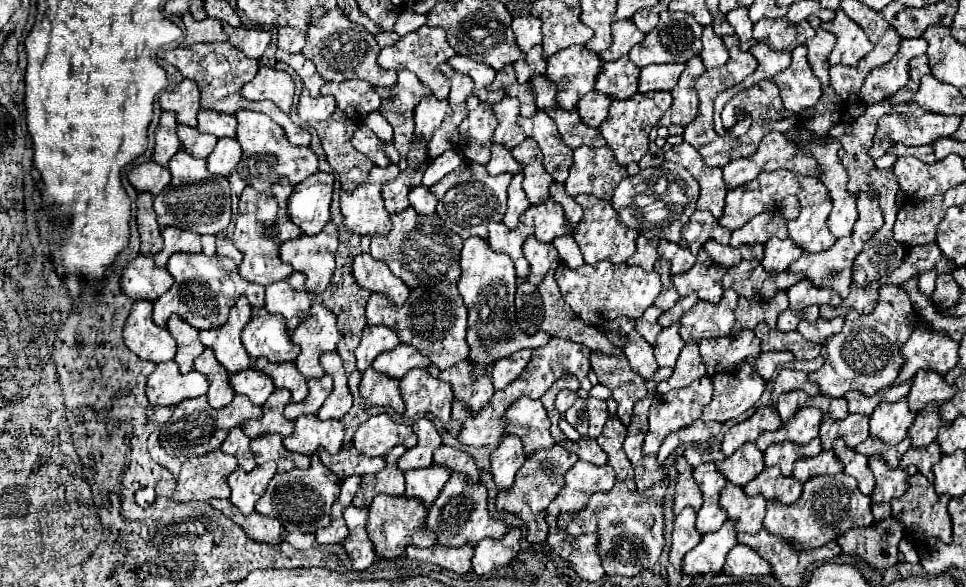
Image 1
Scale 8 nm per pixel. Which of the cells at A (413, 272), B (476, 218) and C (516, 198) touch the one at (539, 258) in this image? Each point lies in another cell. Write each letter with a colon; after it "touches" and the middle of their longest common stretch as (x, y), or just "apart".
A: apart
B: apart
C: apart

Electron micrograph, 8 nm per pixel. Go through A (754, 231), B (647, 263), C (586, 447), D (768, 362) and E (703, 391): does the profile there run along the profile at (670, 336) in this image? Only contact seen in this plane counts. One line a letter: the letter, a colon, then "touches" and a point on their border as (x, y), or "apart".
A: apart
B: apart
C: apart
D: apart
E: apart

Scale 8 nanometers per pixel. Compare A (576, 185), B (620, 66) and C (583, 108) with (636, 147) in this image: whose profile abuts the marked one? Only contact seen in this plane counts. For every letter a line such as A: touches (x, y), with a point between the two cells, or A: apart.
A: touches (614, 156)
B: touches (624, 99)
C: touches (607, 114)

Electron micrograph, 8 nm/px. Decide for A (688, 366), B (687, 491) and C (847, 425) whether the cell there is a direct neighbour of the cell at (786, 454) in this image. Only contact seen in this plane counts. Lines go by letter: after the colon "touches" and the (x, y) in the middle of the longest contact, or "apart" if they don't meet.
A: apart
B: apart
C: touches (820, 443)

